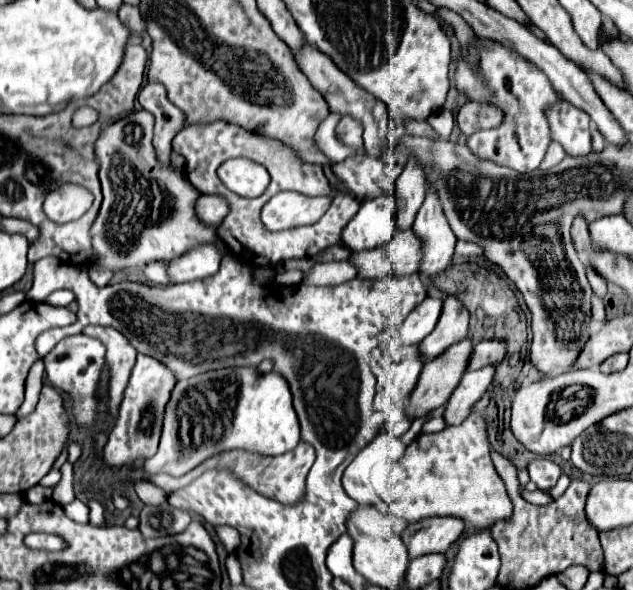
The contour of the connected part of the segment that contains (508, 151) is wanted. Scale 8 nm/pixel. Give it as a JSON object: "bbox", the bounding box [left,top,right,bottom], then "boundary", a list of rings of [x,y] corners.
{"bbox":[452,35,564,173],"boundary":[[[474,35],[472,45],[478,51],[476,63],[470,63],[466,47],[460,47],[458,57],[452,59],[454,87],[458,93],[466,95],[468,101],[498,107],[500,111],[504,111],[504,119],[498,127],[472,133],[468,137],[468,149],[478,159],[488,159],[494,161],[496,165],[512,167],[520,173],[530,173],[542,163],[552,141],[546,111],[548,107],[564,99],[552,87],[546,73],[538,65],[522,57],[518,51],[480,35]]]}

